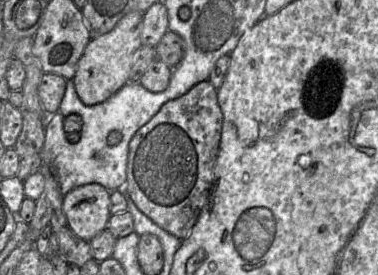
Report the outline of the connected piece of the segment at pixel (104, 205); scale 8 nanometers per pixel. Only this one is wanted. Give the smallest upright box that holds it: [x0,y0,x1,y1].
[63,184,111,242]

